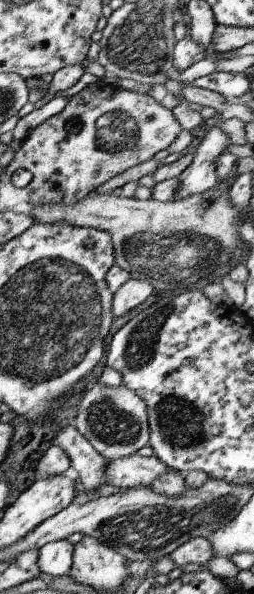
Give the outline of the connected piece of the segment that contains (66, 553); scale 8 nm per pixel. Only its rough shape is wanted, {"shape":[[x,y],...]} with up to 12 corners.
{"shape":[[66,539],[37,549],[36,565],[52,577],[68,575],[73,545]]}

